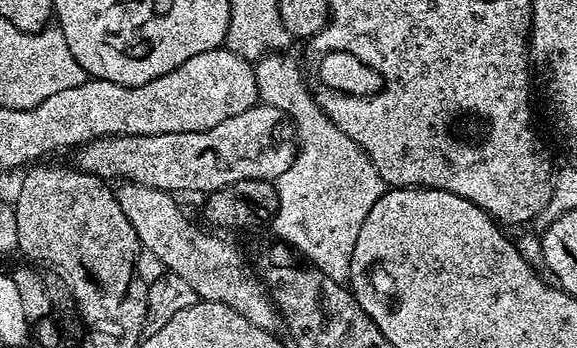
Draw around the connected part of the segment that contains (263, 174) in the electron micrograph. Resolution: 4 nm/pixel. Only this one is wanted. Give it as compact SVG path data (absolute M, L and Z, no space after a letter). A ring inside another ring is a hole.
M259 102L244 109L244 113L236 113L236 117L220 121L220 125L212 125L212 129L207 131L159 135L100 135L97 139L90 139L77 148L76 166L80 171L87 171L89 175L96 175L107 181L114 181L119 175L122 181L129 181L140 187L151 187L157 191L209 193L224 189L224 185L232 185L236 181L249 179L277 181L292 165L295 152L295 128L291 126L287 115L270 104Z

